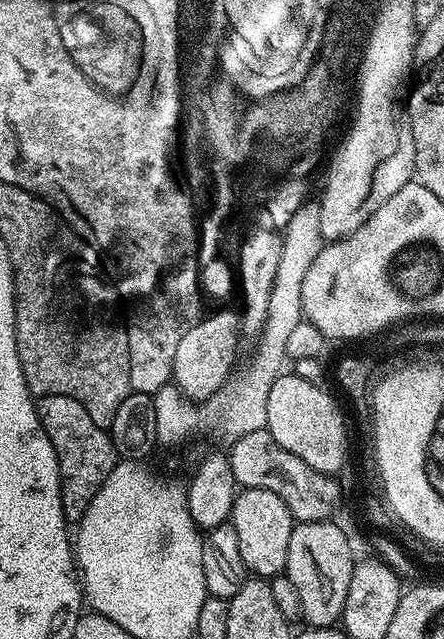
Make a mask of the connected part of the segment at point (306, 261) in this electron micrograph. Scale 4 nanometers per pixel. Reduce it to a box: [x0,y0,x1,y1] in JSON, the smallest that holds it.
[223,203,325,438]

